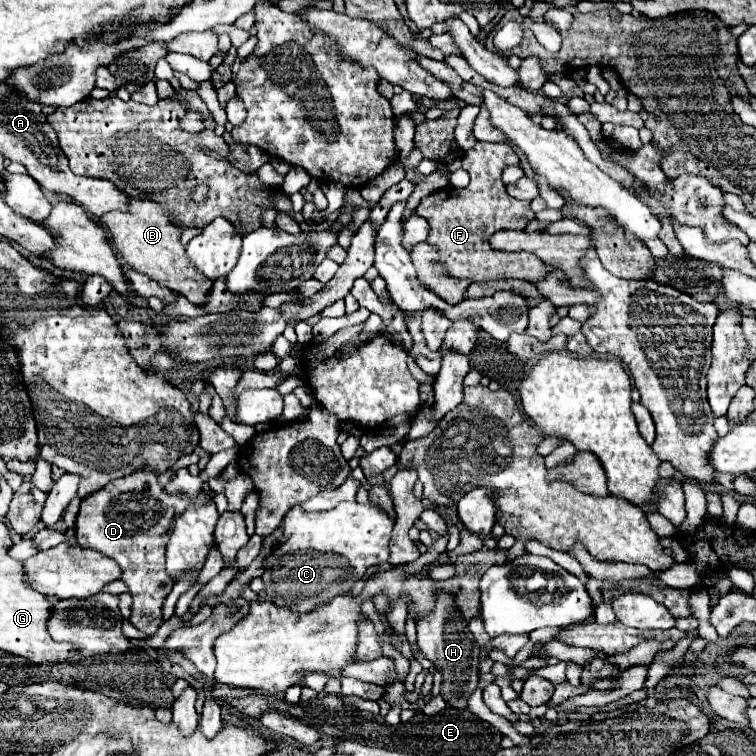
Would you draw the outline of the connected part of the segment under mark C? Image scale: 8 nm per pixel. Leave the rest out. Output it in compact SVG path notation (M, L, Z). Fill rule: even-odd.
M341 502L337 508L325 512L303 512L299 506L293 506L283 518L283 530L289 540L275 548L275 552L265 560L267 570L263 574L263 582L267 586L267 600L305 614L339 594L351 592L353 582L361 580L367 568L387 562L393 524L395 522L373 504Z

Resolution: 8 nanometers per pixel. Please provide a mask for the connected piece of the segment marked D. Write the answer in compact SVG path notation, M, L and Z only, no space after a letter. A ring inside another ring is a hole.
M137 470L125 478L117 478L81 500L75 538L81 546L95 548L121 566L121 580L129 586L133 596L131 624L147 636L153 636L163 624L161 606L173 588L173 580L165 572L165 546L169 528L167 520L171 518L167 510L161 510L161 506L149 504L183 506L193 500L195 498L189 498L185 494L165 494L165 488L159 484L157 472L153 470Z

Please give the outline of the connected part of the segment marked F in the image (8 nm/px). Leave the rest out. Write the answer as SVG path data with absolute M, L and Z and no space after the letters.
M477 142L473 150L465 152L463 168L469 172L471 182L463 190L437 190L421 200L415 214L423 216L429 226L431 234L427 238L439 254L441 262L445 264L447 272L455 278L469 278L473 282L489 282L501 278L517 278L525 282L539 282L553 266L547 266L539 258L519 258L519 254L503 254L491 248L489 236L499 230L522 230L535 218L533 210L527 207L527 202L515 200L505 192L505 184L501 182L501 170L509 164L519 164L515 150L507 144L491 144L491 142Z

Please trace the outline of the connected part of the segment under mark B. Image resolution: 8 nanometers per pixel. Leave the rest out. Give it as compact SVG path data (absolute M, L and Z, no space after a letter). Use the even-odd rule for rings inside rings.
M129 198L129 212L109 212L101 218L101 222L111 232L115 250L131 268L149 276L159 286L185 296L191 304L201 306L207 302L207 294L211 292L213 282L199 274L199 270L189 262L185 246L179 242L183 228L173 224L173 216L163 206L151 200Z

